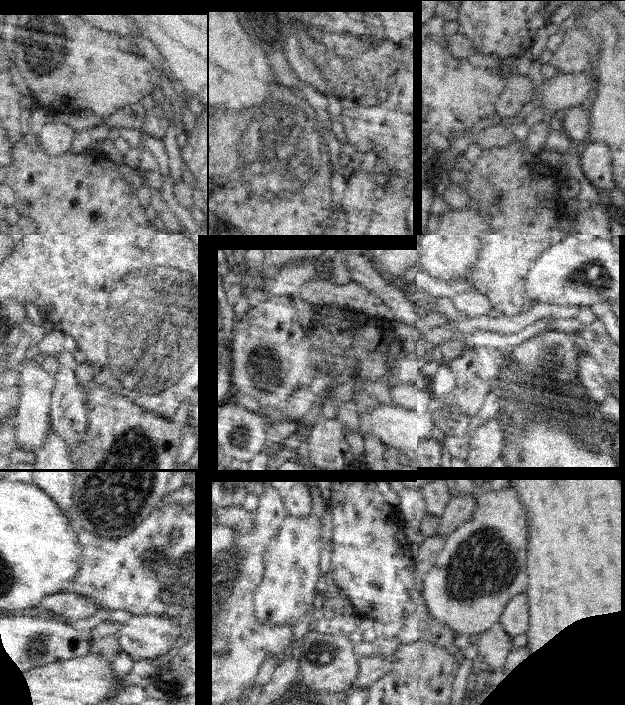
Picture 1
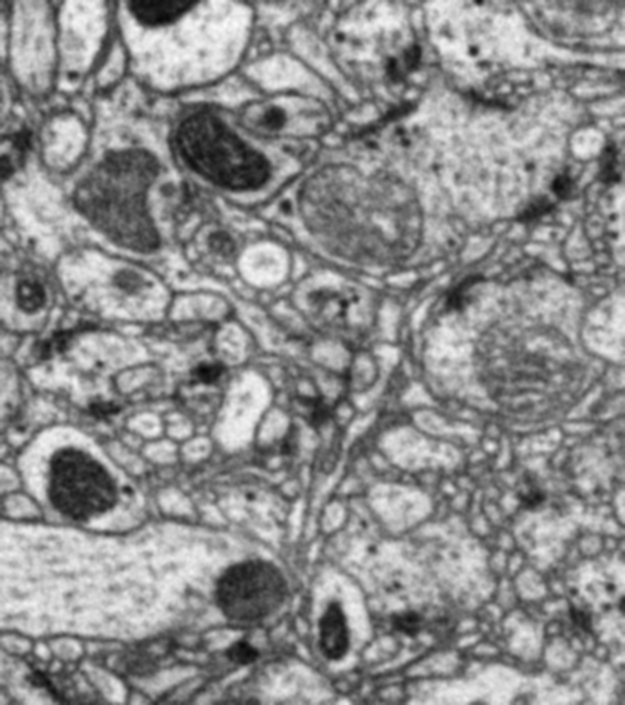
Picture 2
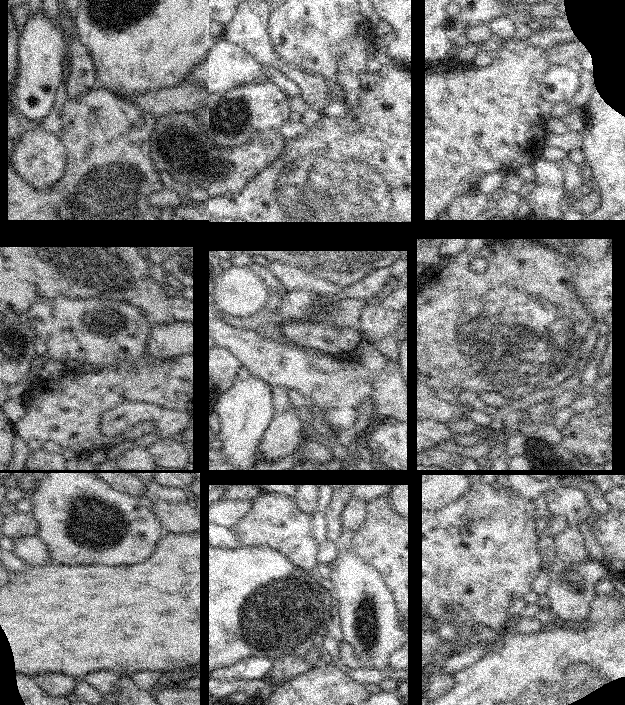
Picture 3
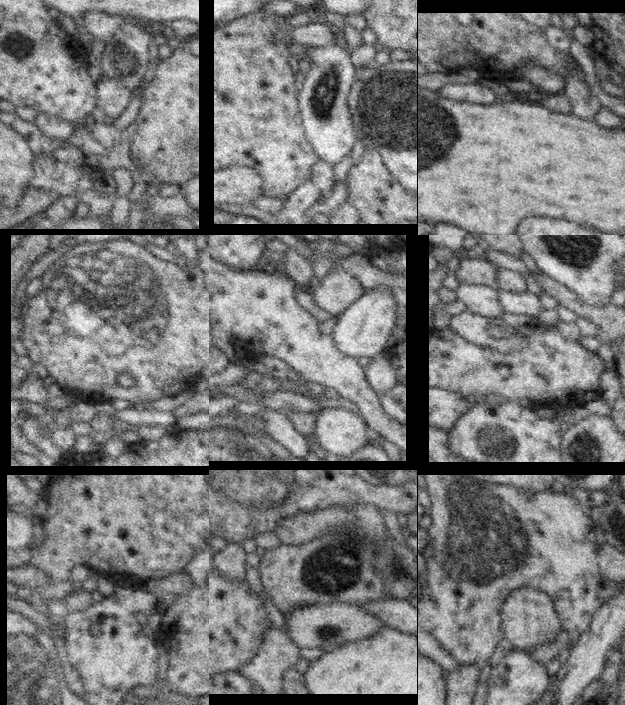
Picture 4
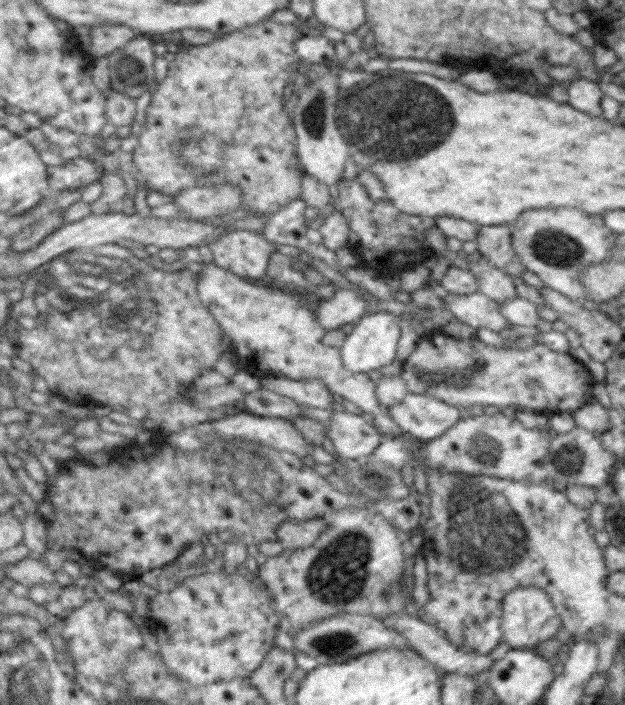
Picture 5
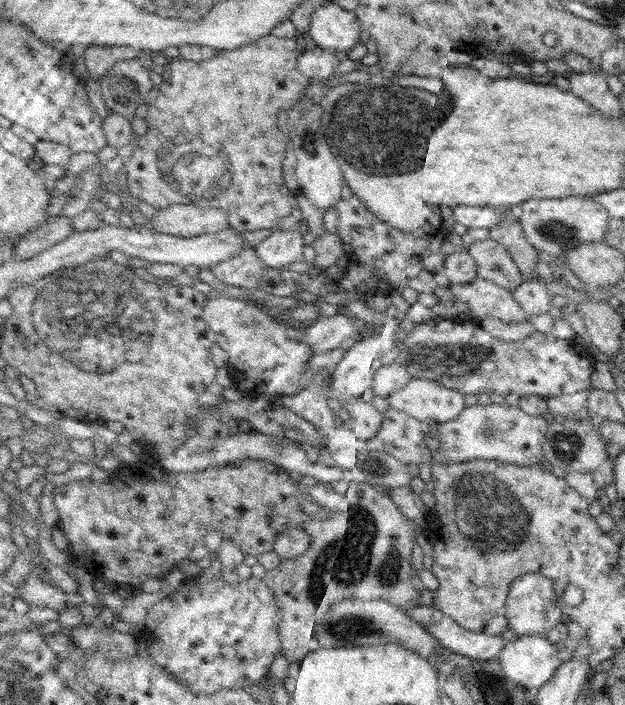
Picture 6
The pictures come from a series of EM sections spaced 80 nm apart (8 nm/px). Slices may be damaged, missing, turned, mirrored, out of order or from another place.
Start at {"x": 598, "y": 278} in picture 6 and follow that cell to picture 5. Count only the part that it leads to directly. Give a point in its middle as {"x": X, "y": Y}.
{"x": 605, "y": 281}

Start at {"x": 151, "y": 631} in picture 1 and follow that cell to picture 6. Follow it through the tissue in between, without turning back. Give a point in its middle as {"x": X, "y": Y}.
{"x": 534, "y": 608}

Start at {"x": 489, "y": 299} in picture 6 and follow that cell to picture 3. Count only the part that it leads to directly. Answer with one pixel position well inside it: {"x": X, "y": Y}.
{"x": 164, "y": 454}

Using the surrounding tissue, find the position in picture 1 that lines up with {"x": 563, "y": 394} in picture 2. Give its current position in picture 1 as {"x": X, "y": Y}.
{"x": 301, "y": 110}

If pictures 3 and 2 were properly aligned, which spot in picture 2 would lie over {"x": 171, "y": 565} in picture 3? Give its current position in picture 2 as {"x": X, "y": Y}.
{"x": 149, "y": 540}

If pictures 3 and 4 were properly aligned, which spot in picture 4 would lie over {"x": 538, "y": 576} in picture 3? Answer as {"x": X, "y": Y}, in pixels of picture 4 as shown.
{"x": 157, "y": 70}

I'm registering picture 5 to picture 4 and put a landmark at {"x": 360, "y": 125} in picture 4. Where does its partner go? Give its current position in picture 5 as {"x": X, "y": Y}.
{"x": 355, "y": 136}

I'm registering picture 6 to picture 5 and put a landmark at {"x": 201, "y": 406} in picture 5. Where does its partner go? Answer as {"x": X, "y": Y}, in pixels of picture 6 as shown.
{"x": 198, "y": 422}

